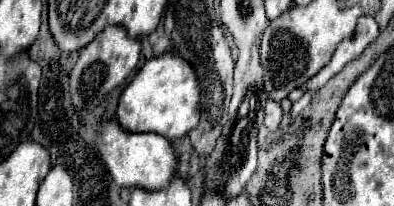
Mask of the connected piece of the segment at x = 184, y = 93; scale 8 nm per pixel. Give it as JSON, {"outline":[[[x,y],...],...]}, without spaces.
{"outline":[[[174,52],[148,60],[120,96],[116,118],[128,132],[154,132],[164,138],[182,138],[198,126],[200,118],[200,84],[192,66]]]}

